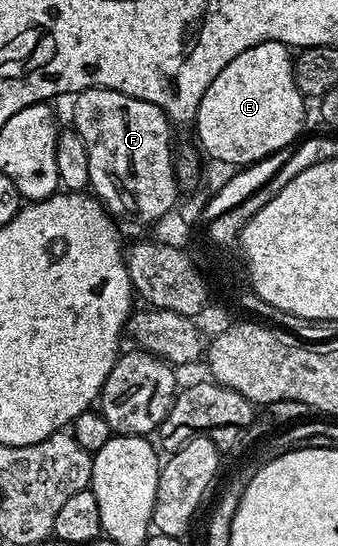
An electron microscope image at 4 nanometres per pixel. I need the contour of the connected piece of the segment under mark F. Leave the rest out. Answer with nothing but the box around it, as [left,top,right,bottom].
[71,88,179,222]

